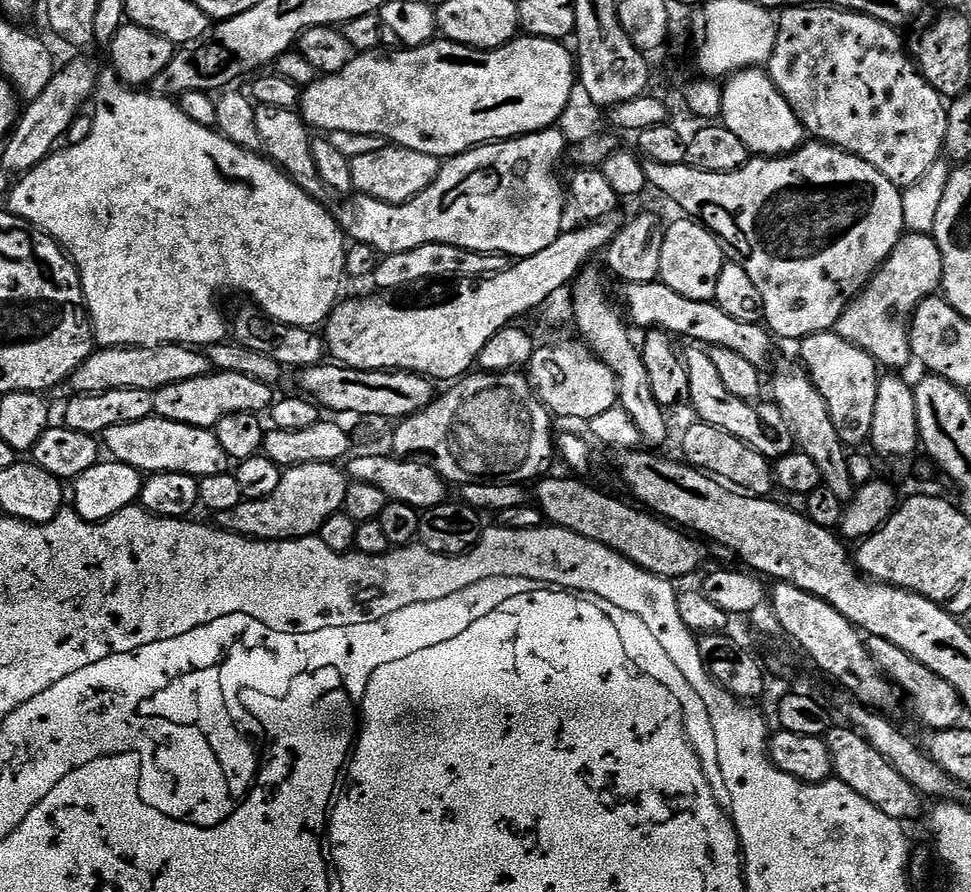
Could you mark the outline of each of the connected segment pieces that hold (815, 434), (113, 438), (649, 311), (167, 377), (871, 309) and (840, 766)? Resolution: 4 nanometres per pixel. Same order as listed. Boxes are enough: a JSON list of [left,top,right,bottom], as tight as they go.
[[771,371,854,506],[102,414,230,478],[622,279,774,366],[70,344,213,396],[834,232,944,370],[826,726,922,822]]

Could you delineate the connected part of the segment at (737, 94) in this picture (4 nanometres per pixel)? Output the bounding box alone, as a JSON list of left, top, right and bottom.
[722,68,806,157]

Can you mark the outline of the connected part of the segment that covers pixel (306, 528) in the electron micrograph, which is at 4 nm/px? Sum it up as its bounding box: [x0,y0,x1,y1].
[215,462,350,540]

